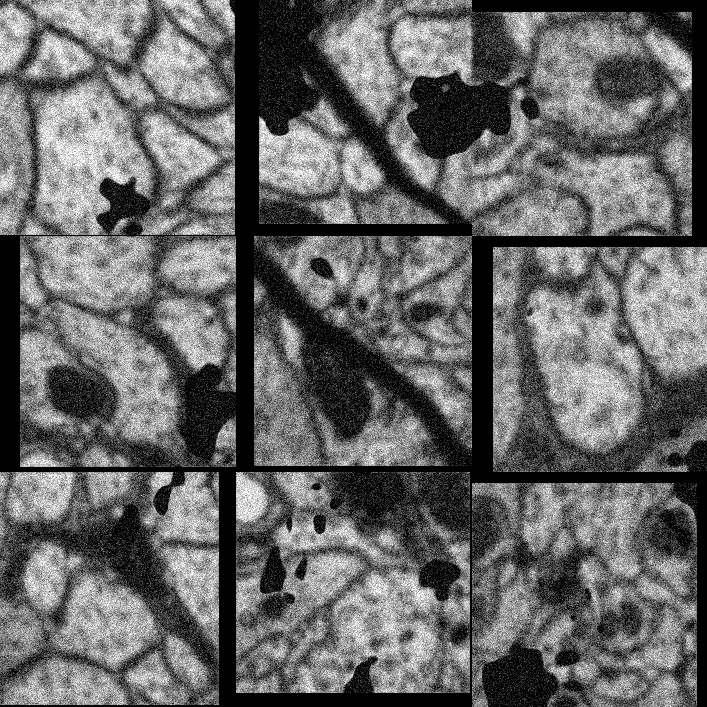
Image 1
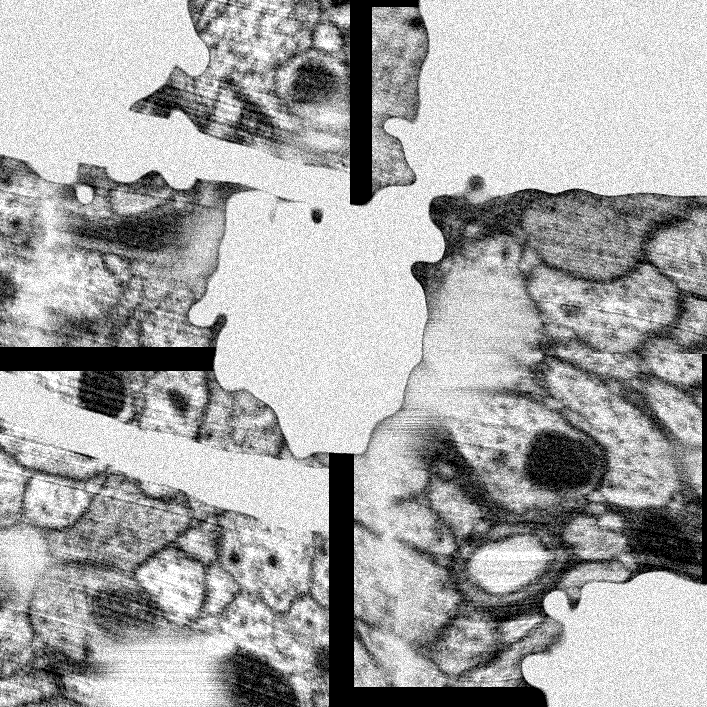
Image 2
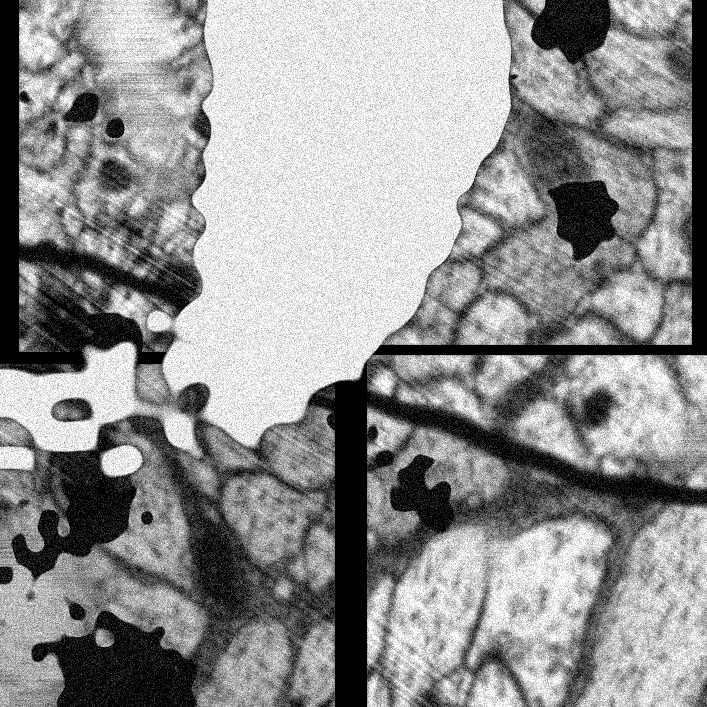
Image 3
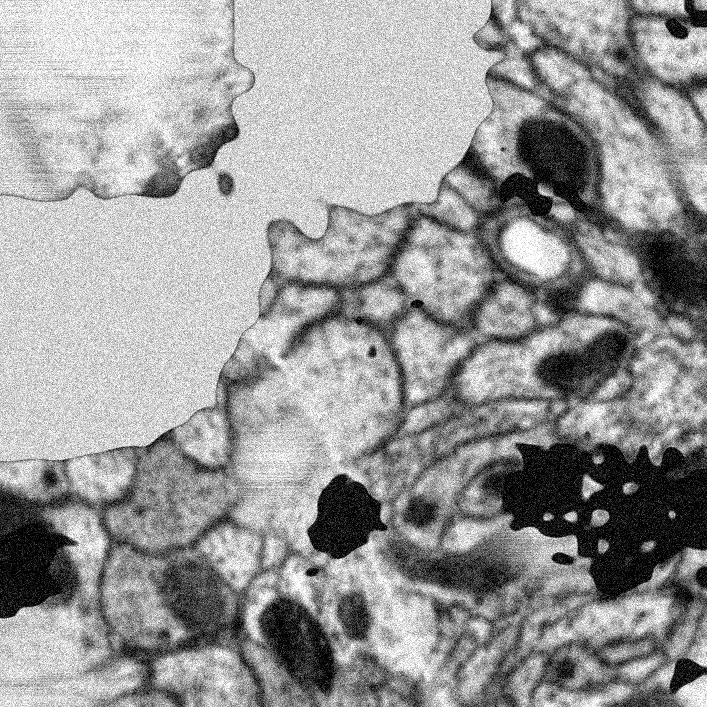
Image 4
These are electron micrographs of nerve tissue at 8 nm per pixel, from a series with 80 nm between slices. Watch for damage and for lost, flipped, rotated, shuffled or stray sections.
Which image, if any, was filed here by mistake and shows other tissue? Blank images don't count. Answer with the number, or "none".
none

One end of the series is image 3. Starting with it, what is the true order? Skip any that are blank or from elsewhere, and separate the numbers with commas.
3, 4, 2, 1

